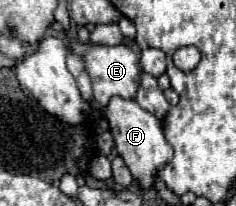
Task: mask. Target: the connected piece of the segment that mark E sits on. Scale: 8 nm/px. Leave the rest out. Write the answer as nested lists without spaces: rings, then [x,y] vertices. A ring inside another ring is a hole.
[[[73,38],[69,42],[69,52],[73,52],[79,58],[83,58],[85,70],[91,76],[93,96],[101,106],[105,106],[113,96],[135,98],[135,92],[139,88],[141,64],[139,64],[137,54],[129,46],[125,46],[125,44],[121,44],[121,46],[105,46],[105,44],[93,44],[91,40],[81,42],[81,40]]]

